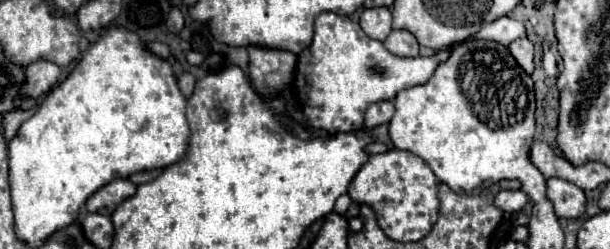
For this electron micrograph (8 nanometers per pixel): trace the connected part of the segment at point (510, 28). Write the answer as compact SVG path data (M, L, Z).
M501 17L501 19L493 21L493 23L485 23L481 27L481 31L477 31L467 41L489 39L489 41L497 41L501 45L509 45L511 41L515 41L519 37L525 37L525 25L521 21L511 19L511 17Z

